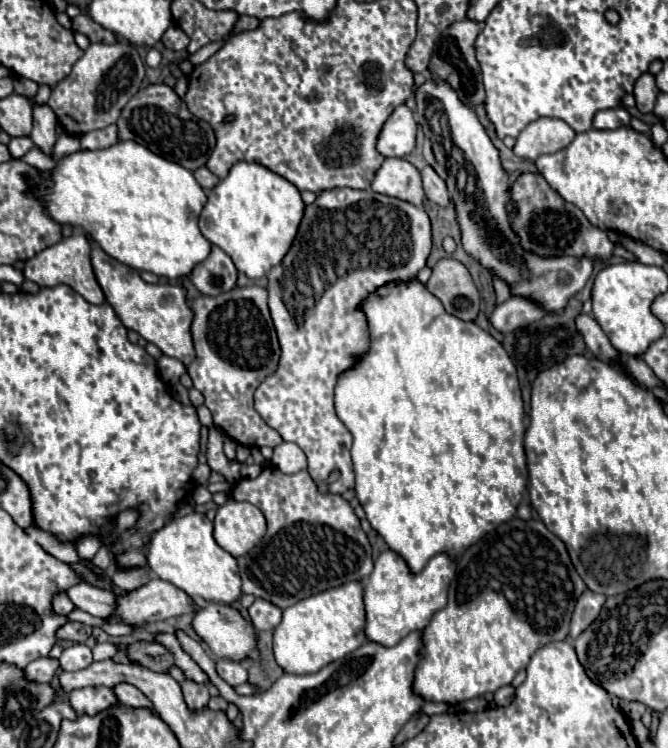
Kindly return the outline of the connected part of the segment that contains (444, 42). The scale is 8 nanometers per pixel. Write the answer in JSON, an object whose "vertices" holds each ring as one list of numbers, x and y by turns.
{"vertices":[[469,19,457,21,451,27,447,27,447,31,443,31,435,43,435,51,429,63,429,75,435,81,445,81,449,83,455,91,459,91,459,99,463,99,463,103,477,107,485,101,485,91,483,91,483,81,481,81,481,69,479,63,475,59,475,49,473,49,473,41,479,35,479,31,483,29,483,23,475,23]]}

